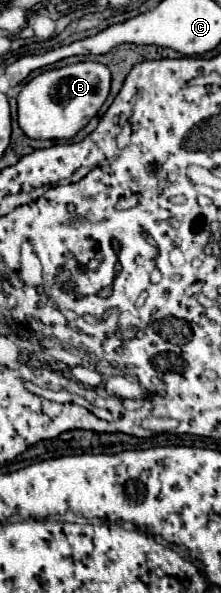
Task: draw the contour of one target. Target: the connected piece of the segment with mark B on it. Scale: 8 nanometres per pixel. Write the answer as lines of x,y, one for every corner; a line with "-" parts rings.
80,61
60,69
48,69
30,79
18,95
18,123
32,139
70,139
74,137
102,107
110,93
110,69
96,61

